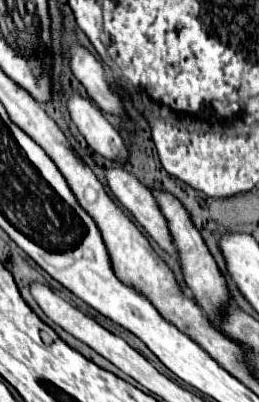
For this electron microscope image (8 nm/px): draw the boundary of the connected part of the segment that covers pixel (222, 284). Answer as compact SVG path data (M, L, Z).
M152 190L152 196L156 198L156 204L158 208L162 210L164 218L168 220L168 228L170 228L170 234L174 238L174 244L176 244L176 256L178 256L178 262L180 262L180 268L182 268L182 274L184 274L184 280L186 280L186 286L192 290L194 298L200 302L202 310L212 318L212 314L216 316L216 312L220 310L220 306L224 306L224 302L230 300L230 294L226 290L226 280L222 276L222 272L218 270L214 258L210 256L200 232L196 230L196 226L192 224L190 220L190 214L188 210L184 208L182 202L178 202L170 192L166 190Z

